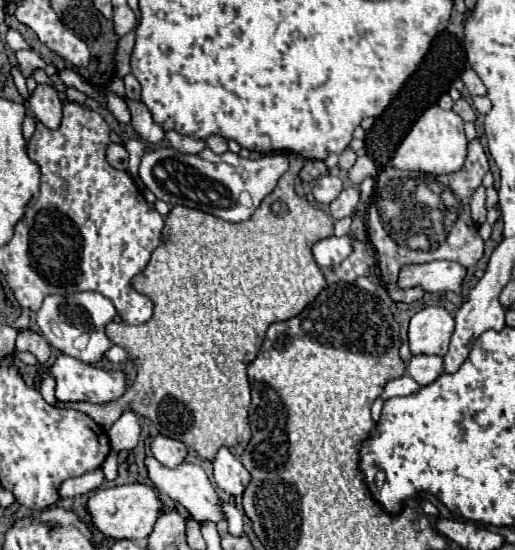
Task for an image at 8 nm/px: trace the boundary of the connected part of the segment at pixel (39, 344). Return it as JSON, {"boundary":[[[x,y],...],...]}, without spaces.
{"boundary":[[[28,329],[18,331],[16,347],[18,347],[18,351],[34,353],[40,365],[46,365],[48,359],[50,359],[50,345],[40,333],[34,333],[34,331],[28,331]]]}

